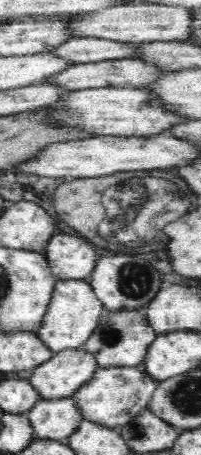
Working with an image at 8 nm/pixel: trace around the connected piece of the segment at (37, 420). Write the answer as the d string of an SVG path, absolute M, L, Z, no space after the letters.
M73 395L56 397L56 399L52 399L51 397L41 398L30 407L26 414L33 423L36 437L42 439L67 438L70 433L74 433L75 428L80 423L80 419L83 418Z

